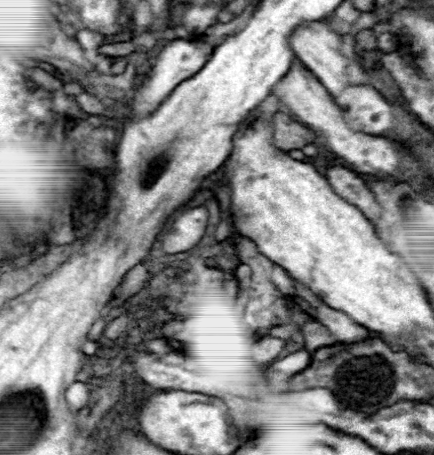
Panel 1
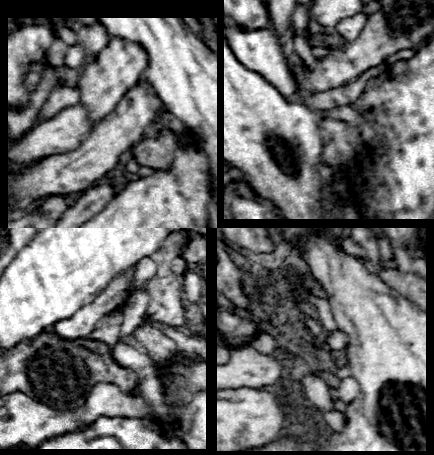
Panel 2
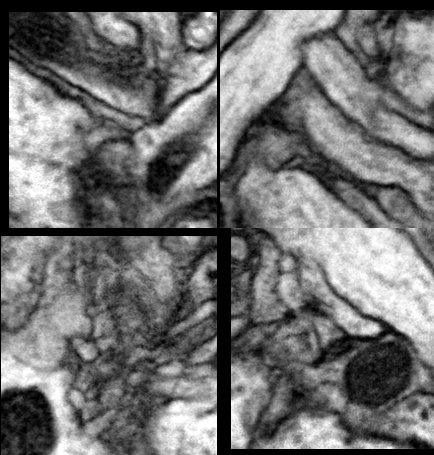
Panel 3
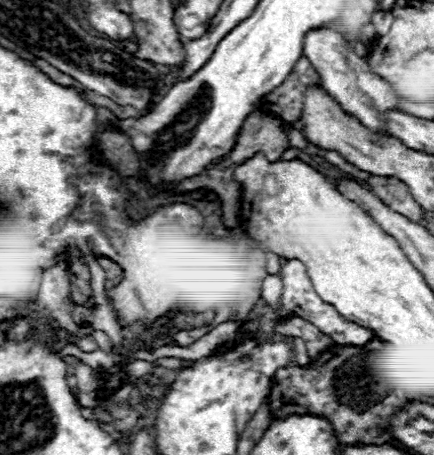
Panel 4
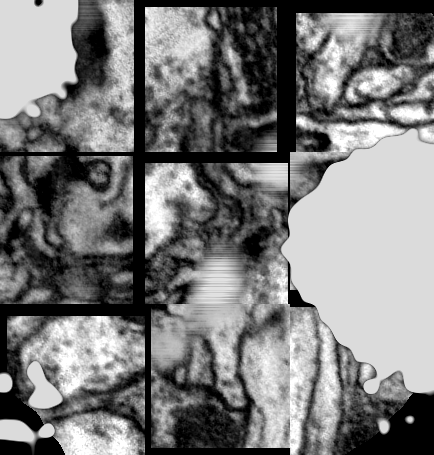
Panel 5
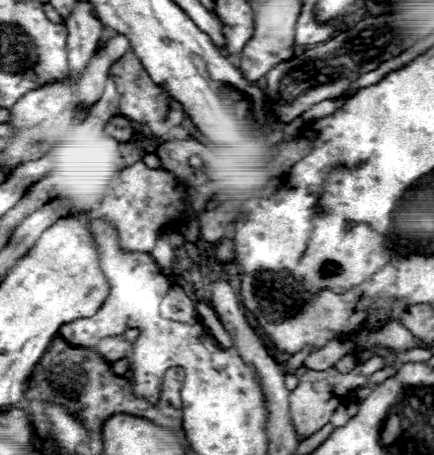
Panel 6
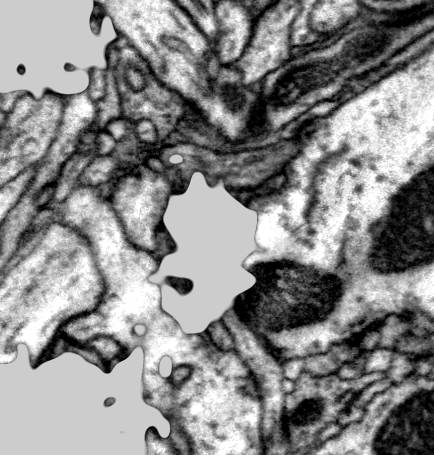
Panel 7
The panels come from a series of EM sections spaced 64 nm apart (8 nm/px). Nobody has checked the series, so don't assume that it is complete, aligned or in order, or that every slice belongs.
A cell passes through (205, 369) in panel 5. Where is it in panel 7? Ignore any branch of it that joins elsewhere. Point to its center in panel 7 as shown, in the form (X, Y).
(107, 348)

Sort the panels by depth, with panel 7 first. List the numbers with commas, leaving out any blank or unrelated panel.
7, 6, 5, 4, 3, 2, 1

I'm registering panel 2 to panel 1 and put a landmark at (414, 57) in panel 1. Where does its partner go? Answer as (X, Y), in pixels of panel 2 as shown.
(26, 74)

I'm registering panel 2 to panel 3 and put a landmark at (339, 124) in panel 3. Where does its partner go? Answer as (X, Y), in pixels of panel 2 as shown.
(103, 132)

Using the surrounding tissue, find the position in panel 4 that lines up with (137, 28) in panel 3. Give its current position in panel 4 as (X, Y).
(128, 17)

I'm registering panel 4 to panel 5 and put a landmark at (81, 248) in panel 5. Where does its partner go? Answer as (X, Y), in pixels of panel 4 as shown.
(148, 332)

